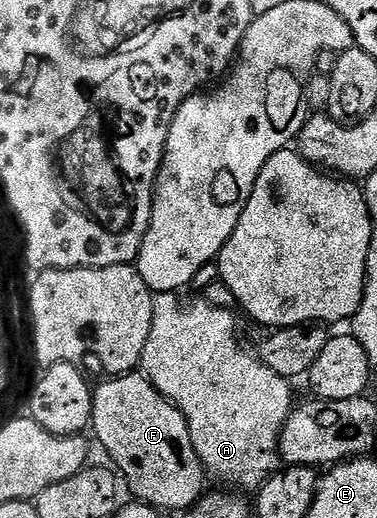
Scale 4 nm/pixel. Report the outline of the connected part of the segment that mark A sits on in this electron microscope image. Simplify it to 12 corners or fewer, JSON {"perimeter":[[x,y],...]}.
{"perimeter":[[154,294],[140,366],[206,472],[279,467],[290,380],[205,299]]}

